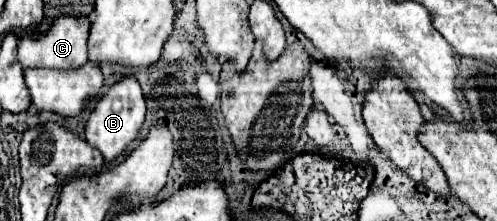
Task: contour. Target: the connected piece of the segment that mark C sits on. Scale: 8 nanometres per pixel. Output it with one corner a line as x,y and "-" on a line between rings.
62,16
52,24
52,28
44,36
38,36
38,32
34,32
32,36
24,36
18,42
18,64
22,66
22,70
28,70
28,68
78,70
88,62
88,50
86,50
88,30
90,30
88,18

